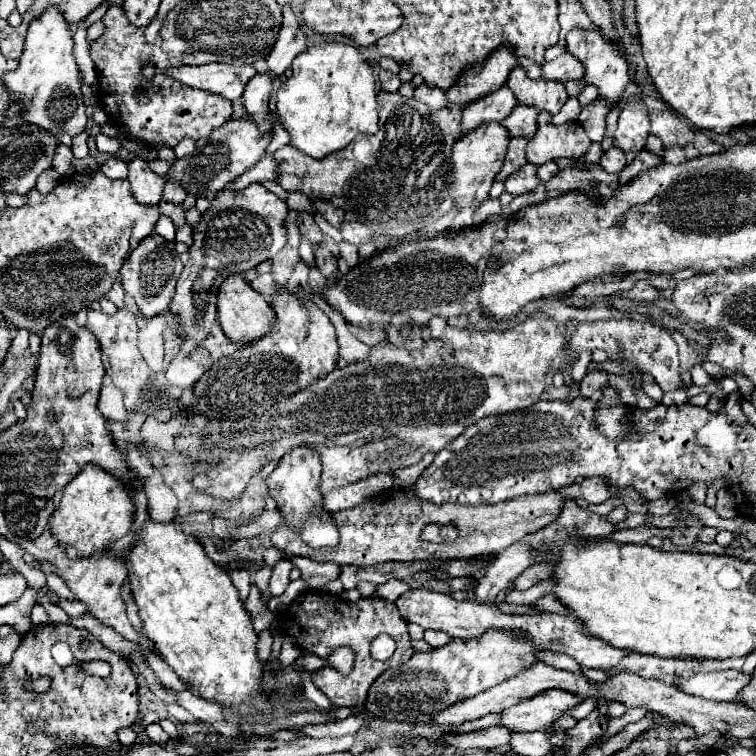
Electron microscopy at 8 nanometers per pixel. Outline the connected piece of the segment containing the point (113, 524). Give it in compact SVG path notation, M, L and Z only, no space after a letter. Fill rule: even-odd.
M88 463L82 471L64 487L62 501L50 517L50 531L60 543L72 545L78 555L92 555L108 547L110 541L120 539L134 523L134 491L120 479L114 479L102 467Z

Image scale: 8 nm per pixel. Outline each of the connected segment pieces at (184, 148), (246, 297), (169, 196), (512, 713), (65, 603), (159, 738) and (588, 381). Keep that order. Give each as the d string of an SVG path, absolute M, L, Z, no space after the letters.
M185 138L174 147L174 153L178 159L189 155L196 148L196 142L191 138Z
M230 275L222 281L218 289L218 323L226 337L234 343L250 343L268 333L274 325L274 309L264 301L264 297L250 287L244 275Z
M170 178L166 179L163 190L163 199L170 203L183 203L187 194L184 187L175 180Z
M548 689L540 695L502 711L500 725L512 731L548 731L562 715L580 705L582 699L564 689Z
M60 599L60 607L70 615L70 617L84 617L90 611L86 611L86 603L78 603L78 601L68 601L68 599Z
M154 723L150 724L144 729L144 733L152 743L164 743L164 741L168 741L168 735L162 731L162 727L160 724Z
M590 371L586 373L586 377L582 379L582 385L580 385L580 395L584 397L594 397L594 391L600 391L602 387L608 385L608 371Z

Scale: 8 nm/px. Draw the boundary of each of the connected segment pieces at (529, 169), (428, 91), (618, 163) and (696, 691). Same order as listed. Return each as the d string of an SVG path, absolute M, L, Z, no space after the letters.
M526 163L523 167L516 171L514 175L510 175L504 182L505 191L512 195L521 195L535 189L541 181L536 177L537 166Z
M422 83L420 87L416 87L414 99L418 99L420 103L426 103L432 111L436 111L446 107L446 93L448 91L442 91L438 87L426 87L426 83Z
M612 147L612 149L608 149L602 155L602 159L598 161L598 165L606 173L620 173L624 169L624 165L626 165L626 157L624 157L624 153L618 147Z
M734 669L726 671L710 671L710 673L696 673L692 677L674 677L674 685L680 691L690 695L698 695L704 699L714 701L734 701L738 691L748 685L750 675L744 675Z

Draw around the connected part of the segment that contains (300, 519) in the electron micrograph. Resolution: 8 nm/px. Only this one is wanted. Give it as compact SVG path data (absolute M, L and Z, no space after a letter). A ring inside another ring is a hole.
M292 447L280 461L278 467L268 475L268 489L270 495L276 499L278 507L282 509L286 525L296 531L310 547L326 547L338 543L338 529L330 513L320 513L322 509L322 495L318 491L320 485L320 455L312 447Z

